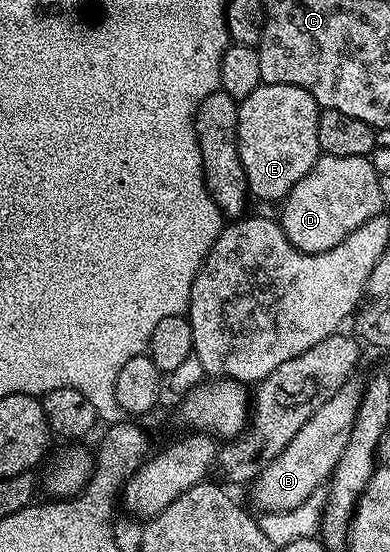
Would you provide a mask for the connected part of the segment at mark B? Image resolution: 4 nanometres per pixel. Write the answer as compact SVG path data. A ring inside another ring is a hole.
M354 384L341 386L332 396L332 400L324 400L316 412L296 432L296 436L273 460L262 467L257 478L252 483L255 490L254 498L263 506L266 512L293 512L293 510L308 499L333 474L340 456L344 456L344 448L350 439L354 422L358 419L358 403L360 390Z

